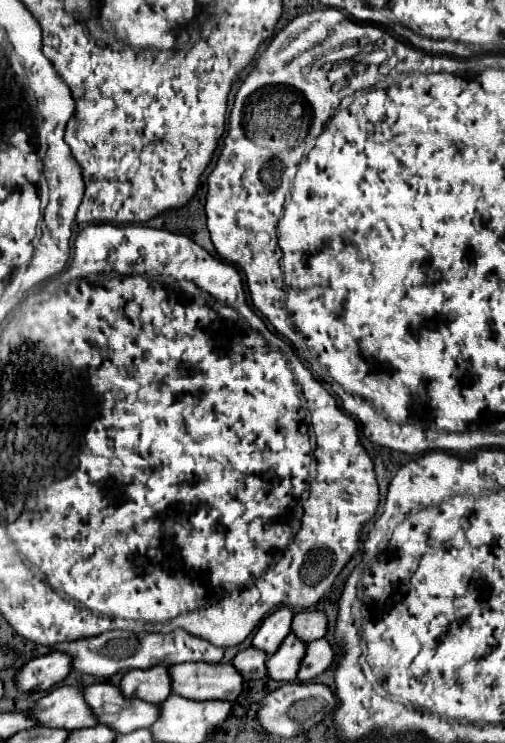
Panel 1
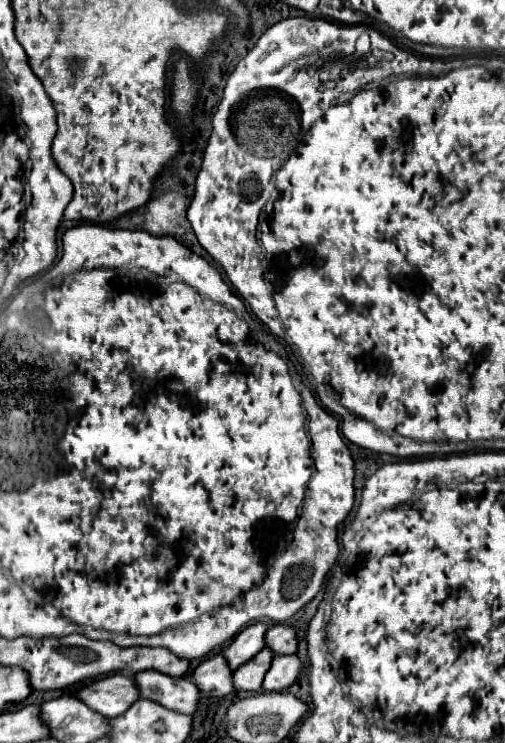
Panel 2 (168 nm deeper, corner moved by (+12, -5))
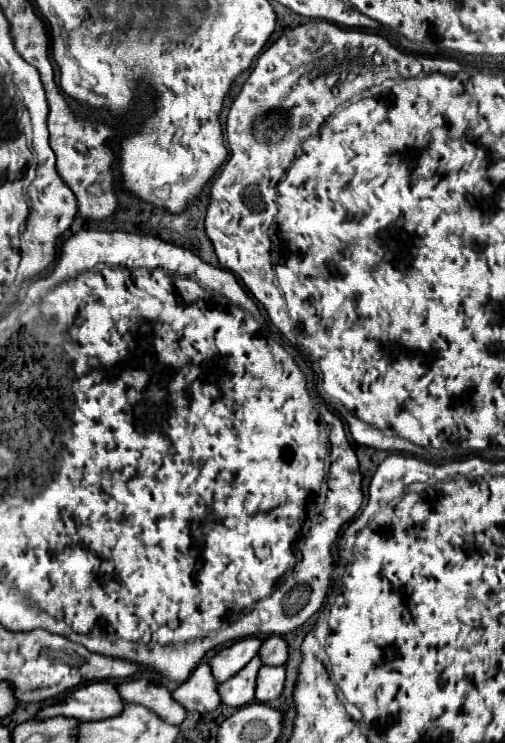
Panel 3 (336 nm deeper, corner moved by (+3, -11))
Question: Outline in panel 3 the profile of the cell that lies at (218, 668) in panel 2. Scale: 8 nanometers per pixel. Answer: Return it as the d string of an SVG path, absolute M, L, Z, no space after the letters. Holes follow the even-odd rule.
M199 663L191 677L181 683L173 691L173 699L177 703L183 703L187 711L197 713L209 713L221 705L219 693L217 693L217 681L211 675L211 669L207 663Z

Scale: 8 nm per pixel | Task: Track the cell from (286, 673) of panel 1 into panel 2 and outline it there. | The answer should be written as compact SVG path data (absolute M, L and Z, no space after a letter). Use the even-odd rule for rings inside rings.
M262 649L254 659L234 671L236 691L262 691L262 681L272 665L272 649Z

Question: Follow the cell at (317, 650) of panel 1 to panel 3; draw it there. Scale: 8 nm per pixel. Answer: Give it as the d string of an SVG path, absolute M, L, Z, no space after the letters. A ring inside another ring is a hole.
M261 667L257 675L255 699L261 703L277 699L283 691L283 683L285 683L285 667Z

